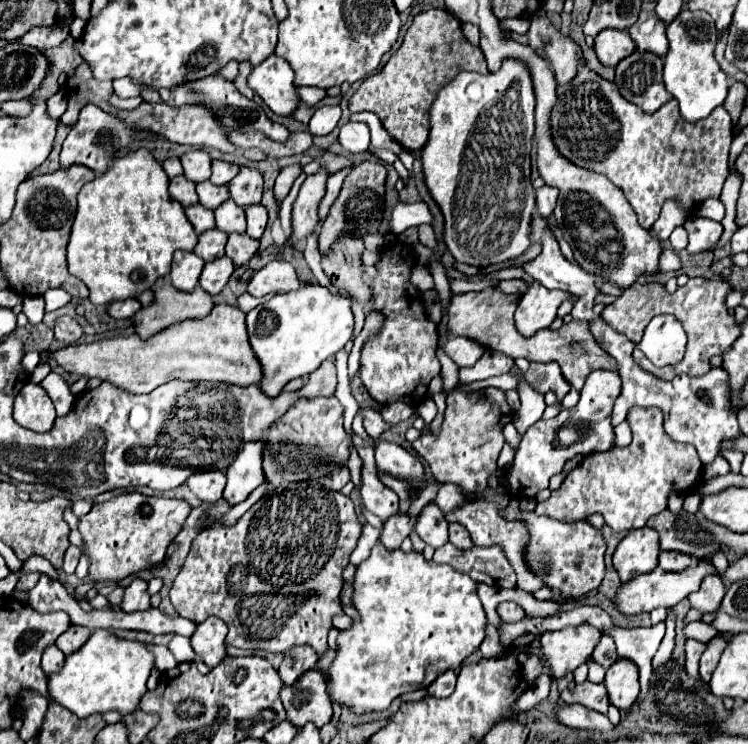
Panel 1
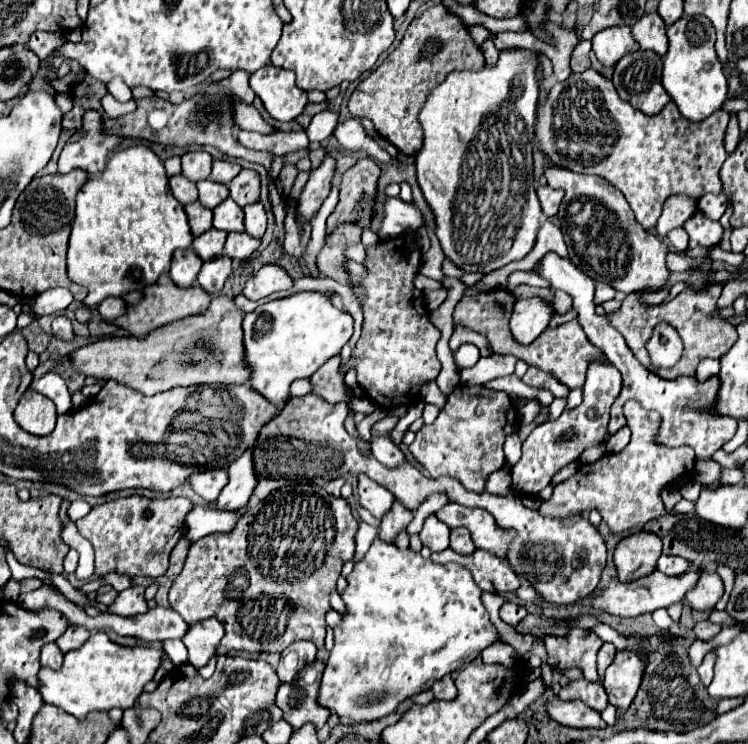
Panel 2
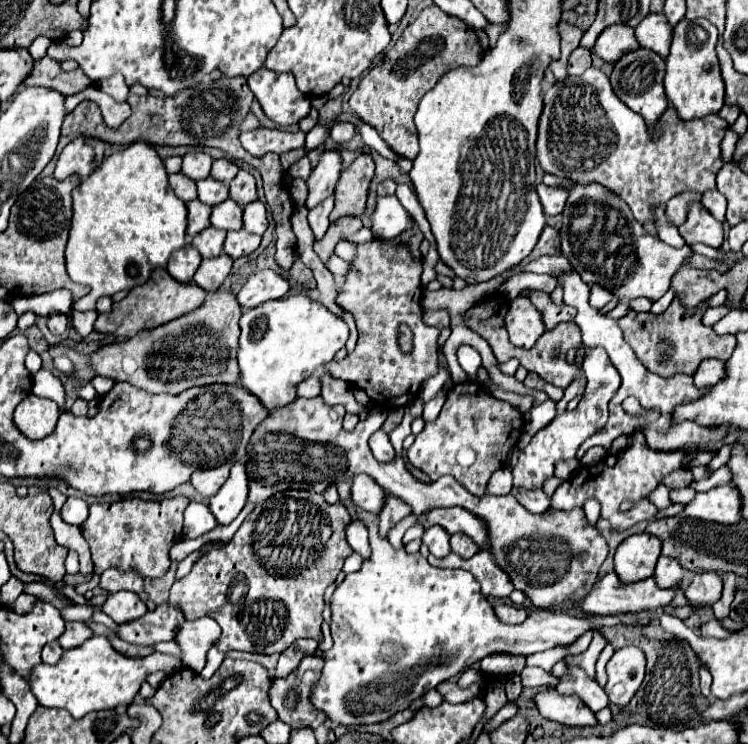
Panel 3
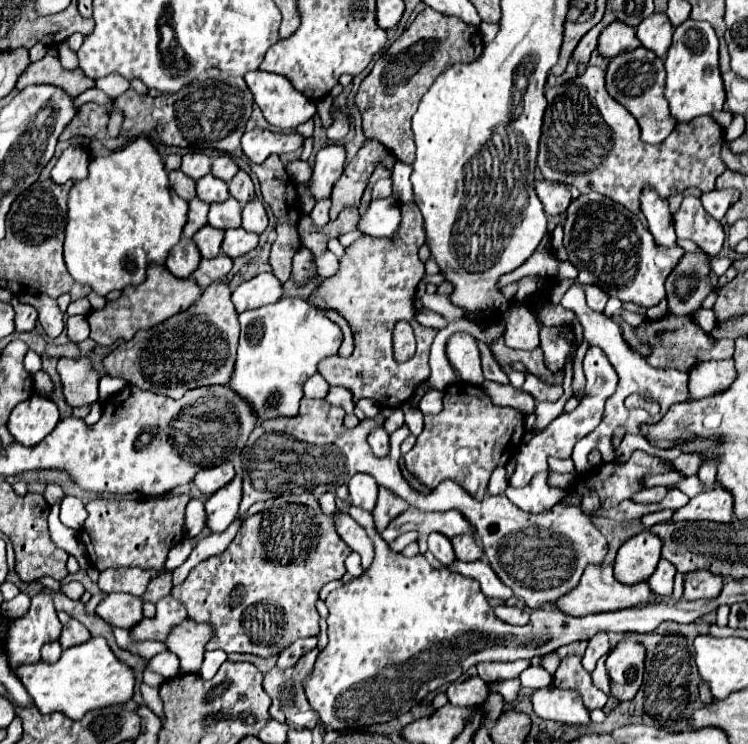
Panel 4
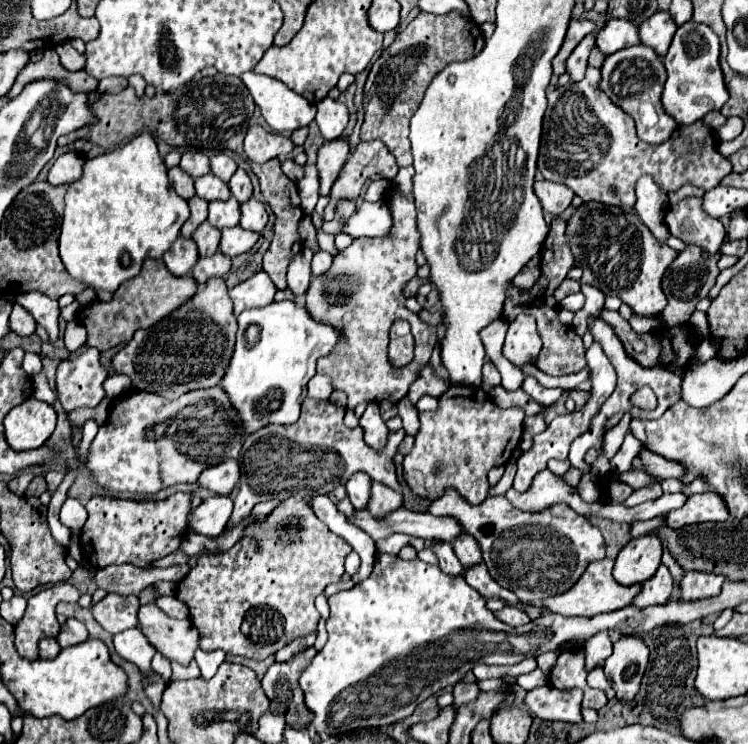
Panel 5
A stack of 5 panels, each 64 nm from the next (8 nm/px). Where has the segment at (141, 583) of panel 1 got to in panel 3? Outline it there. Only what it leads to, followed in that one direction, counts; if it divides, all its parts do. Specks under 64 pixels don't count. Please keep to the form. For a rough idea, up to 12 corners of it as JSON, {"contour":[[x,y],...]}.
{"contour":[[136,592],[110,594],[102,610],[118,624],[146,614]]}

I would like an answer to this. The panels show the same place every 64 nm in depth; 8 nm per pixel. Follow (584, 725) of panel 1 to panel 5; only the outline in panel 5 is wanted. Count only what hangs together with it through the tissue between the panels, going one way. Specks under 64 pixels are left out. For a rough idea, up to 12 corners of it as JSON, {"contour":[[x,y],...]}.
{"contour":[[550,684],[526,694],[544,720],[582,722],[582,692]]}

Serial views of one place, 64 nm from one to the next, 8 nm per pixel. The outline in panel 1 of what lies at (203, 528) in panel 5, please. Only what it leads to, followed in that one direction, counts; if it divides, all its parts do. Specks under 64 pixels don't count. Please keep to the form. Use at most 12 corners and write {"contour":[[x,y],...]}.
{"contour":[[264,440],[228,466],[224,498],[238,504],[264,482]]}

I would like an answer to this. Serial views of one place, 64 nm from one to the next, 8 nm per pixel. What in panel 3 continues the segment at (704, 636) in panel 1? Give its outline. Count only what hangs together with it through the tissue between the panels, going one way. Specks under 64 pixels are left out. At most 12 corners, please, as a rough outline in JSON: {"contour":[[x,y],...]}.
{"contour":[[718,620],[700,626],[702,636],[726,638],[730,632]]}

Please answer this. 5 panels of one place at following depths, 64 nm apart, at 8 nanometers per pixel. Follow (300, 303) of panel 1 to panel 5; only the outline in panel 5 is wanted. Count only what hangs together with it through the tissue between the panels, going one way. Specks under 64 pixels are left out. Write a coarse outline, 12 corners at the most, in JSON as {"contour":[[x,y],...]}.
{"contour":[[292,300],[244,310],[220,386],[248,434],[294,424],[336,348]]}

